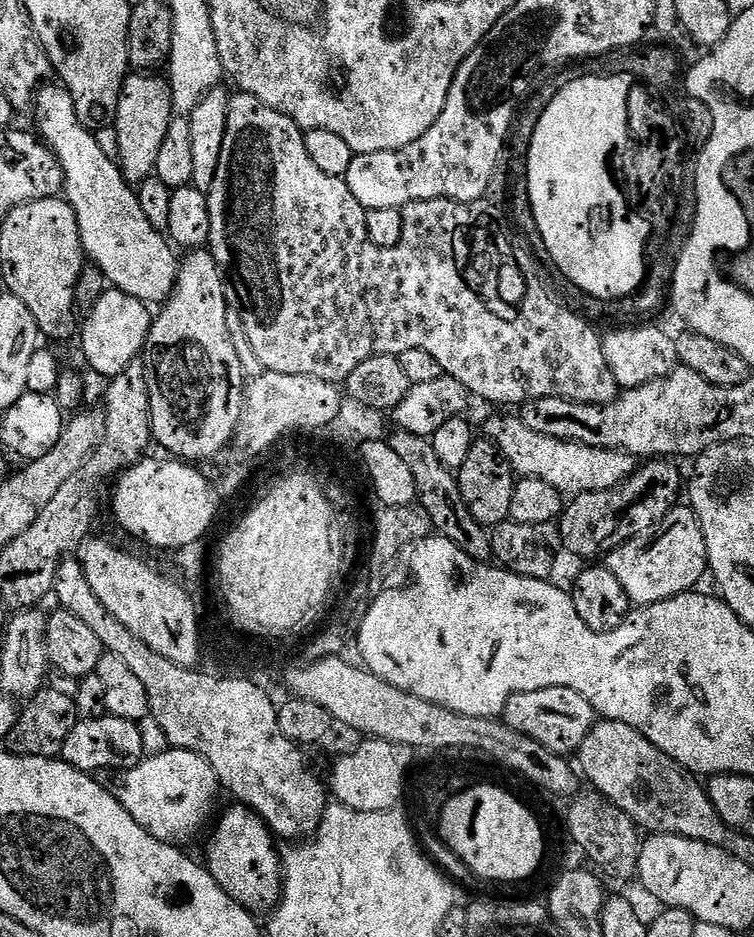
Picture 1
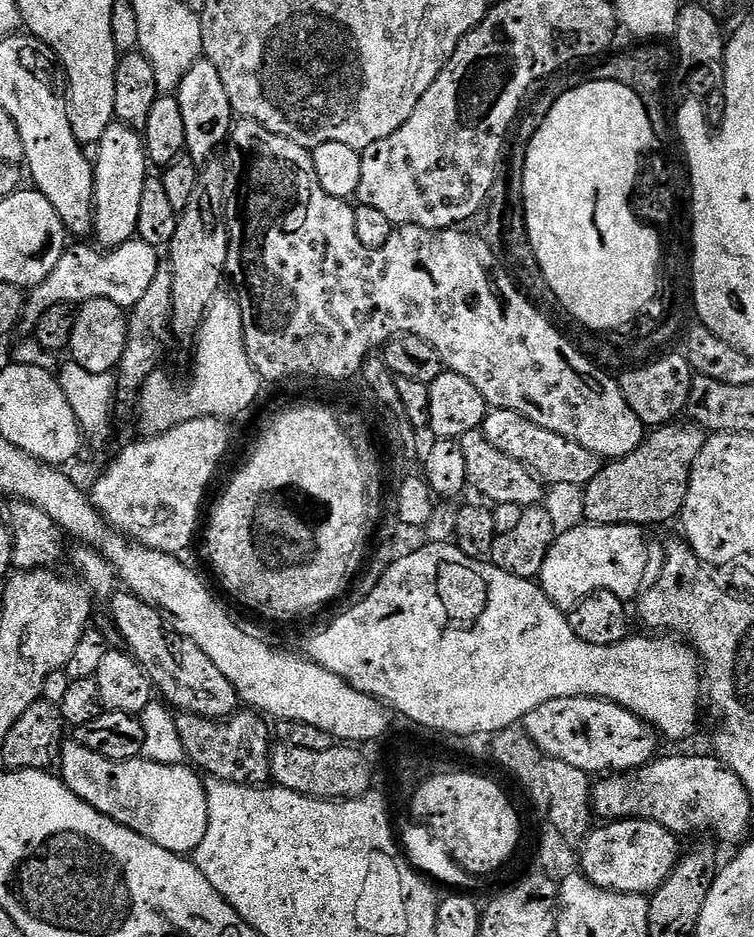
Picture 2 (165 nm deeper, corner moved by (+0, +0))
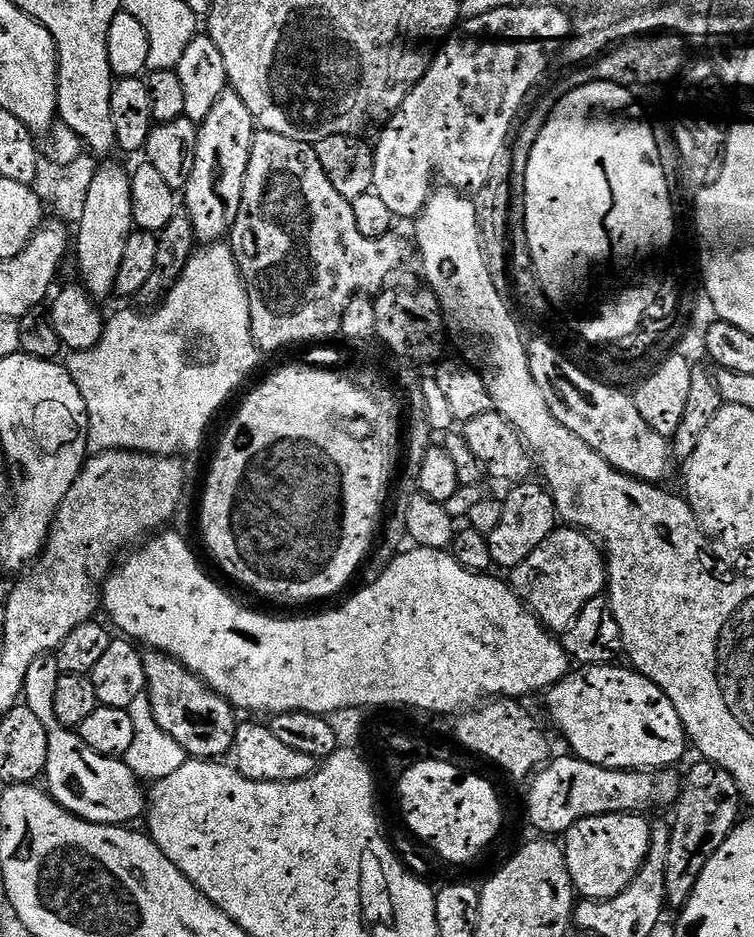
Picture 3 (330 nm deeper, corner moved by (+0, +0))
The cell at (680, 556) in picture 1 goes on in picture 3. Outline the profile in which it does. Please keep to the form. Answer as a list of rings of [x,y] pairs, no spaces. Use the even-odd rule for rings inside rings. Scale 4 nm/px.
[[[571,526],[557,527],[556,531],[551,532],[546,538],[546,542],[542,542],[542,546],[538,546],[517,568],[511,569],[510,576],[512,576],[510,577],[512,589],[517,596],[532,609],[533,614],[553,634],[567,633],[588,600],[599,597],[608,583],[606,557],[601,545],[588,533]]]

